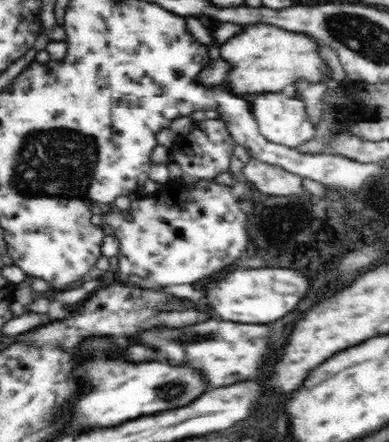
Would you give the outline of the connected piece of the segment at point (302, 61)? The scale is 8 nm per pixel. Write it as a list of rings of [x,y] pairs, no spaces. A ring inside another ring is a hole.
[[[249,24],[245,34],[231,38],[221,57],[233,65],[232,82],[227,86],[239,96],[248,97],[269,92],[293,91],[295,84],[306,82],[322,86],[333,78],[333,70],[321,56],[320,44],[308,34],[289,32],[271,24]]]

